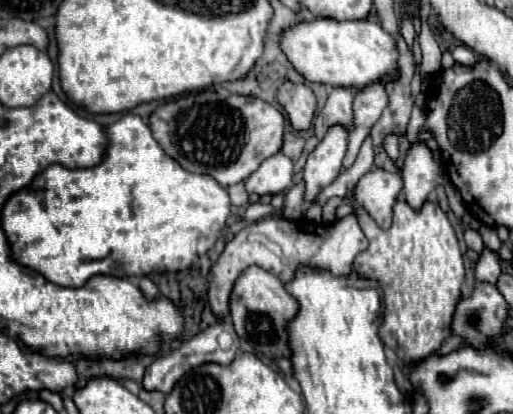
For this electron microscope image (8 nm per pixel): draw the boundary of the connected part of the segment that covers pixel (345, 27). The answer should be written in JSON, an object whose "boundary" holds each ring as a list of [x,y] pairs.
{"boundary":[[[314,17],[298,21],[280,33],[280,49],[292,67],[306,79],[332,87],[362,89],[376,79],[386,81],[396,71],[396,43],[378,23],[368,19],[336,21],[332,17]]]}

